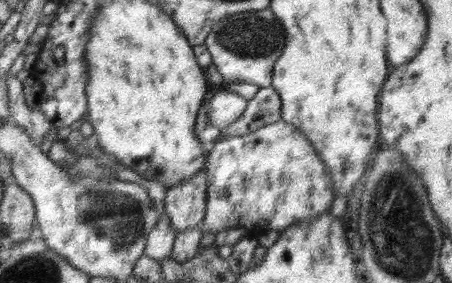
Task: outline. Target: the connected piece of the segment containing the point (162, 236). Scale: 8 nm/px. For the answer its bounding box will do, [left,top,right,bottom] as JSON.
[144,211,177,261]

